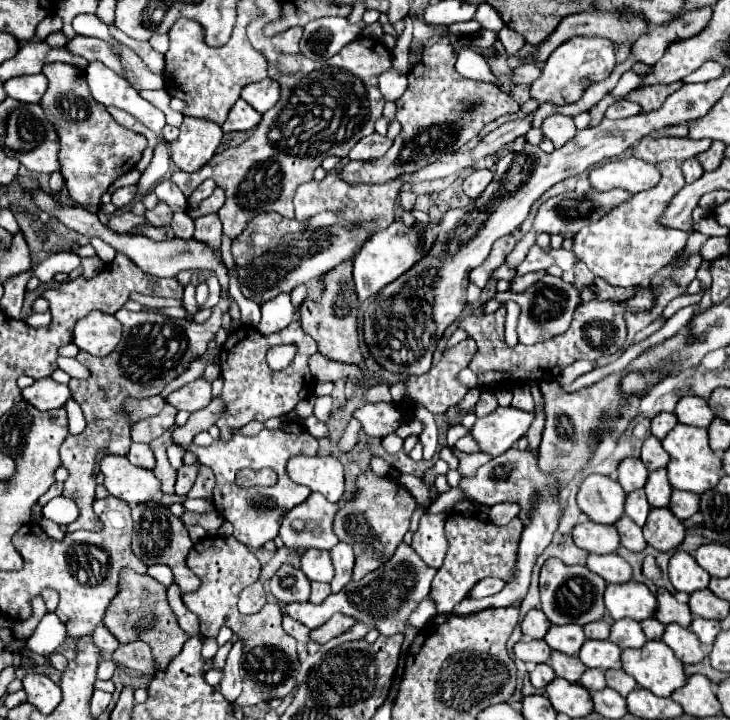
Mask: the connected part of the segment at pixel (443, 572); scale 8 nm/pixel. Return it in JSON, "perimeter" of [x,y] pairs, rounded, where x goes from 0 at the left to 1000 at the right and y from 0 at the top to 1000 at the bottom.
{"perimeter":[[[626,711],[615,714],[612,728],[610,728],[610,744],[615,753],[615,764],[610,772],[607,786],[596,797],[593,817],[590,817],[590,831],[599,839],[601,853],[618,853],[621,842],[629,839],[645,817],[667,803],[667,800],[681,800],[692,808],[700,806],[700,789],[705,783],[705,769],[711,761],[716,728],[711,719],[703,719],[695,731],[675,731],[673,725],[659,725],[653,717],[632,717]]]}

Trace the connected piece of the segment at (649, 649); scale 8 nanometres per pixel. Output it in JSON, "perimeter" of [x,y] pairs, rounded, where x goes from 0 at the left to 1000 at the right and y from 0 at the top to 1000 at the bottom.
{"perimeter":[[[889,889],[878,900],[853,903],[851,917],[853,931],[897,967],[919,967],[922,958],[941,950],[936,922],[919,908],[919,900],[908,889]]]}

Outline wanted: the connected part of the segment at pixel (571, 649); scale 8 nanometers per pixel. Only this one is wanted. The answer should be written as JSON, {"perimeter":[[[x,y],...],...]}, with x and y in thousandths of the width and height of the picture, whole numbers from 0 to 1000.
{"perimeter":[[[774,867],[774,869],[755,869],[755,875],[747,883],[747,892],[771,908],[790,908],[796,903],[796,897],[801,894],[801,881],[799,872],[793,872],[790,867]]]}

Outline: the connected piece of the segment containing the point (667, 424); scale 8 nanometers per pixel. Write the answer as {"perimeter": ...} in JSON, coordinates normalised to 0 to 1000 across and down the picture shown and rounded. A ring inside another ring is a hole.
{"perimeter":[[[905,572],[900,575],[895,583],[892,583],[892,600],[897,608],[908,611],[925,592],[927,592],[927,578],[919,575],[919,572]]]}

